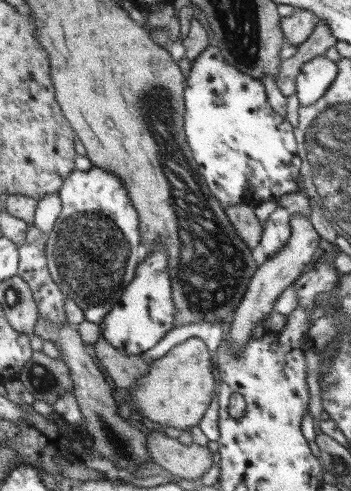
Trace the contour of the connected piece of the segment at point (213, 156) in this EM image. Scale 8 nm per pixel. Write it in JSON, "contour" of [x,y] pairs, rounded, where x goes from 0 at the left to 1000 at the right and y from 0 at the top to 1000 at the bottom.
{"contour":[[[595,92],[544,130],[530,169],[533,287],[564,328],[567,350],[635,426],[681,422],[681,415],[735,420],[755,411],[792,413],[803,399],[855,391],[863,328],[840,263],[769,210],[758,173],[744,161],[692,149],[635,114],[630,98]]]}

